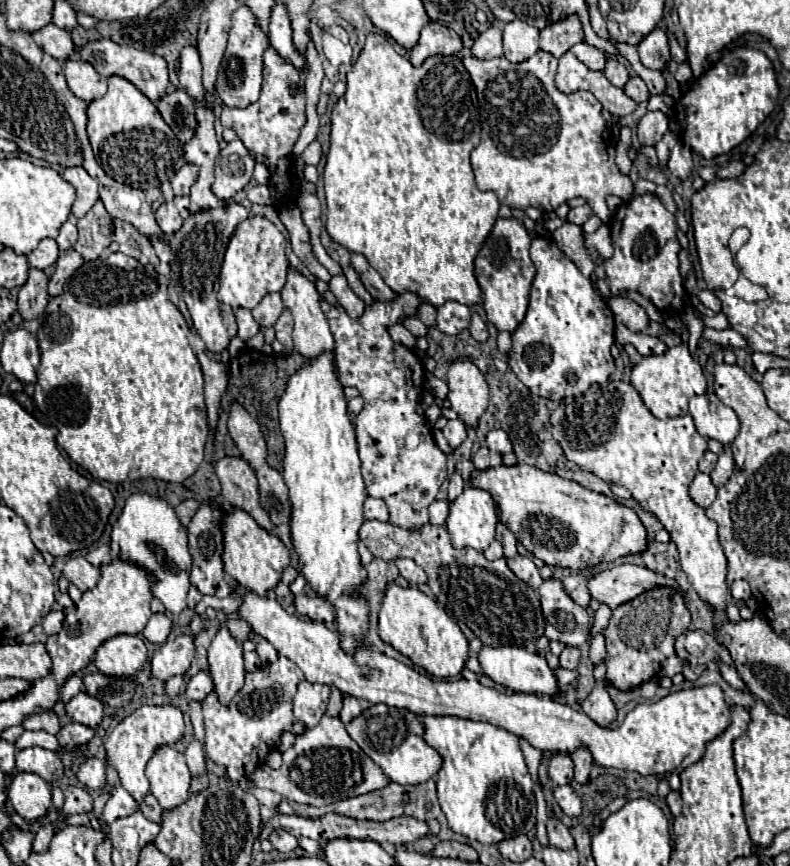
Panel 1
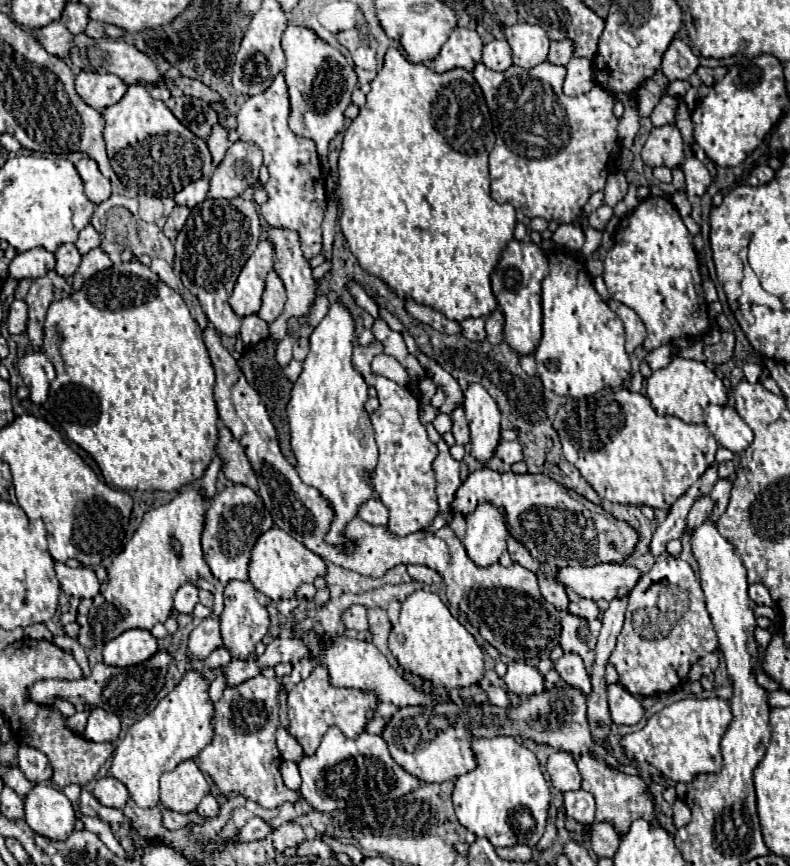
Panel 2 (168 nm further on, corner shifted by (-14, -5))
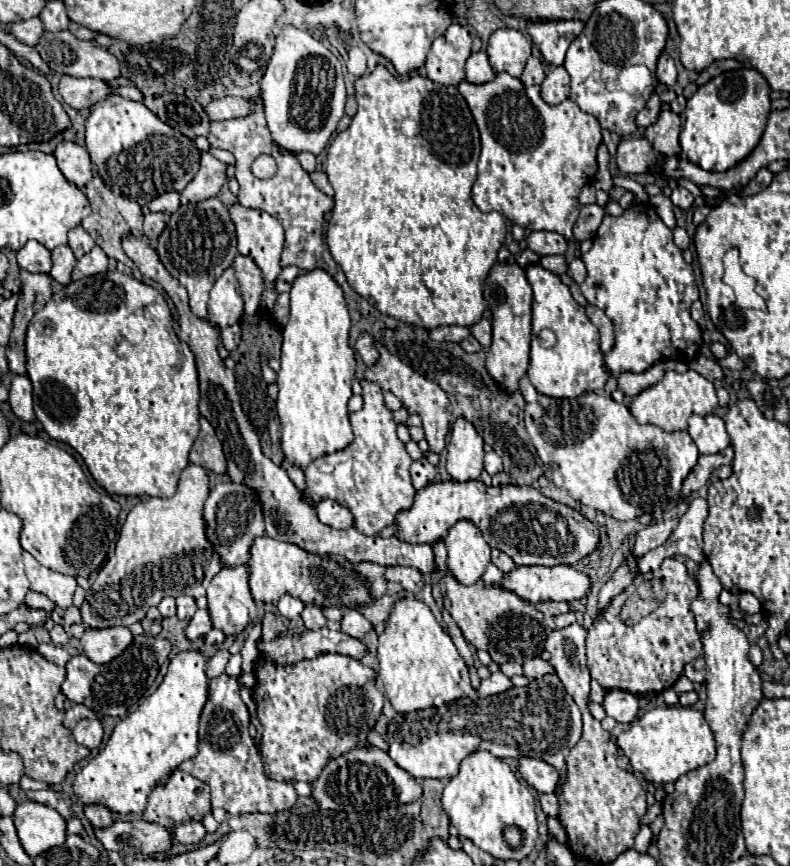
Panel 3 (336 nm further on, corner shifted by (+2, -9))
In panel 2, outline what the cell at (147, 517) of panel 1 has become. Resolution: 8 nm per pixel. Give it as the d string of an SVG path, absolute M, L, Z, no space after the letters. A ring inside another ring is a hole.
M184 584L174 598L174 608L180 614L190 614L194 610L196 602L198 602L198 588L192 584Z

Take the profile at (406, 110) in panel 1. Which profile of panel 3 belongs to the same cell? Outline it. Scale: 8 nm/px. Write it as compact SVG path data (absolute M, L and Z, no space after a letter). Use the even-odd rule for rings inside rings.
M378 64L374 68L374 72L360 76L354 86L356 86L358 112L352 118L350 126L336 134L334 142L328 148L328 158L326 158L326 174L328 174L328 180L334 188L334 208L332 208L332 216L330 216L328 232L326 232L326 244L330 248L332 258L344 270L348 284L362 298L366 298L380 312L392 316L396 320L402 320L402 322L408 322L414 326L422 326L426 330L436 328L436 326L448 326L448 324L456 324L456 326L476 324L488 306L482 298L482 284L484 284L490 268L496 262L498 250L500 250L504 236L506 236L506 226L504 226L502 214L484 214L476 208L476 204L470 198L470 190L472 190L472 184L476 180L476 162L480 156L480 136L478 136L478 128L476 128L476 122L470 114L466 100L462 98L462 94L458 92L456 86L436 84L436 82L422 78L422 76L410 76L406 80L400 80L400 78L392 76L386 70L386 66L382 66L382 64ZM404 118L416 120L418 132L414 138L408 138L400 132L400 122Z

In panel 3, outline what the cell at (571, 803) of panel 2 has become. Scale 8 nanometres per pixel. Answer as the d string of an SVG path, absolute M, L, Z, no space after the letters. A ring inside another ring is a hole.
M540 794L540 806L546 816L556 818L560 814L560 804L558 804L556 794Z

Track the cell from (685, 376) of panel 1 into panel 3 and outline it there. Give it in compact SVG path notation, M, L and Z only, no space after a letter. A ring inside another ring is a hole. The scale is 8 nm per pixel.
M668 370L660 382L656 382L654 386L642 390L632 398L630 412L640 424L656 424L666 432L676 432L676 430L686 430L686 422L692 414L706 416L712 414L716 406L718 398L714 392L714 384L710 380L700 376L696 370L688 370L684 374Z

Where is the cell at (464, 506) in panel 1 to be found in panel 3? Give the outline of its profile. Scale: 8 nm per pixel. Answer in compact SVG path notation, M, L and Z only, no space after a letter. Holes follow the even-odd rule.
M456 522L446 536L448 550L448 570L460 584L474 584L486 572L490 564L490 546L484 540L482 532L470 522Z

